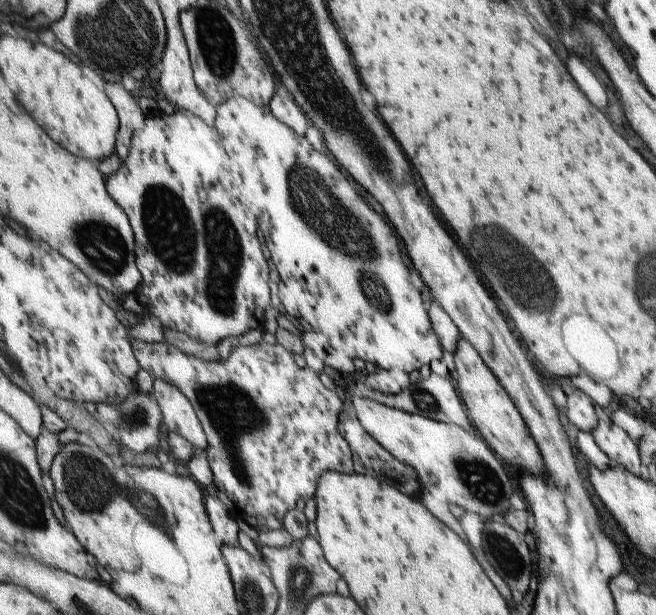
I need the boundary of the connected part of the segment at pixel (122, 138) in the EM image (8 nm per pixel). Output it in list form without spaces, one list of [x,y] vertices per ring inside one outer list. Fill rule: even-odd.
[[[106,81],[106,90],[110,95],[112,102],[116,105],[120,115],[120,132],[118,132],[118,153],[120,159],[126,162],[126,158],[130,156],[130,148],[132,148],[132,138],[136,134],[136,130],[146,126],[147,114],[141,107],[139,100],[136,100],[122,83],[110,83]]]

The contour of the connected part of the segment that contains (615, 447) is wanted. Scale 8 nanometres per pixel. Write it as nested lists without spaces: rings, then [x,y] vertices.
[[[602,410],[597,412],[599,421],[596,428],[591,430],[591,434],[600,447],[600,450],[610,458],[614,463],[621,464],[624,468],[631,471],[632,474],[640,475],[640,456],[638,456],[638,448],[636,444],[625,430],[620,426],[616,426],[610,420],[604,420],[608,416],[604,416]]]

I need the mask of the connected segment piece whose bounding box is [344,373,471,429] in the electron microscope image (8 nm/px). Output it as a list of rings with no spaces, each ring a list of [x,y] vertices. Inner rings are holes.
[[[431,373],[428,378],[420,380],[420,382],[410,382],[409,386],[402,389],[400,394],[394,395],[383,394],[382,392],[368,388],[368,386],[365,386],[362,382],[356,382],[356,385],[352,384],[350,389],[344,388],[344,393],[350,395],[350,392],[352,392],[352,395],[356,397],[370,398],[375,402],[410,412],[410,414],[418,414],[435,419],[436,421],[456,424],[465,429],[470,428],[470,420],[468,420],[468,416],[466,416],[466,404],[462,404],[462,400],[460,400],[456,388],[450,384],[451,380],[450,377],[442,377],[436,373]]]

